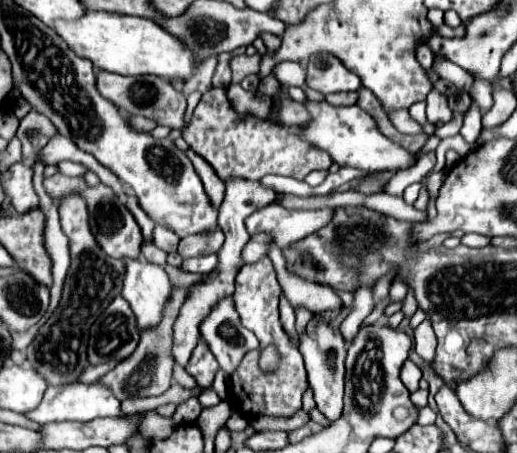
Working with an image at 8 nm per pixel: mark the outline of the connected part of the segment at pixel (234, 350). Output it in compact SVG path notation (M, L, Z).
M233 296L221 298L207 318L201 322L201 336L207 342L209 350L217 358L219 366L231 374L241 358L251 350L257 348L257 338L253 332L243 328L241 318L235 310Z

